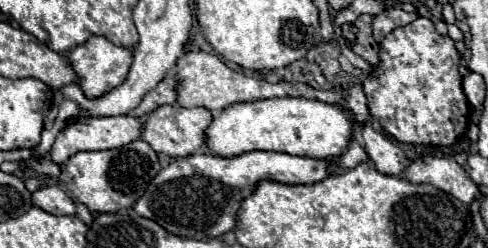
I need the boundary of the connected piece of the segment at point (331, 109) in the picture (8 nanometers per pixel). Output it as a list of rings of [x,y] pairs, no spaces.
[[[285,96],[257,102],[241,102],[223,108],[219,116],[213,116],[211,124],[205,130],[205,146],[209,154],[221,158],[233,158],[253,150],[269,150],[323,160],[347,150],[353,126],[353,112],[343,110],[337,104]]]

